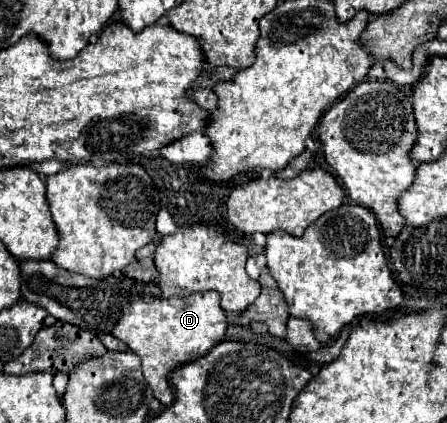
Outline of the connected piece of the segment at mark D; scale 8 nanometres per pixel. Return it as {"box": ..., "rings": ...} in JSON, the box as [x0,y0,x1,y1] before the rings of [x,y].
{"box":[112,291,228,407],"rings":[[[206,291],[190,297],[170,297],[148,301],[132,301],[126,311],[122,311],[112,335],[124,341],[142,359],[142,371],[154,397],[160,399],[164,407],[174,401],[170,373],[178,367],[206,355],[214,345],[218,345],[228,331],[226,311],[220,307],[218,291]]]}

